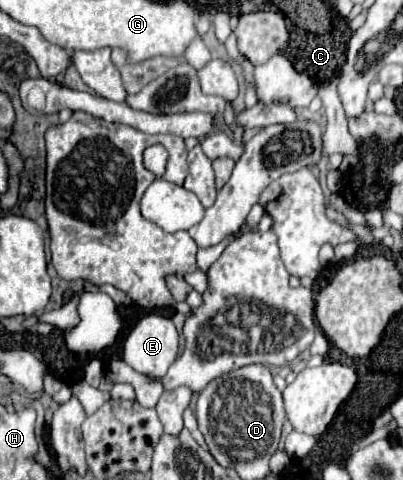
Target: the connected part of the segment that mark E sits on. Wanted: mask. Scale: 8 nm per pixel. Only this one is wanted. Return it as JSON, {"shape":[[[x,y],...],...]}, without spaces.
{"shape":[[[149,313],[143,315],[125,335],[123,339],[123,361],[133,367],[137,373],[143,375],[153,375],[153,377],[163,377],[169,369],[169,365],[175,361],[179,351],[179,333],[175,329],[175,325],[171,323],[171,319],[157,315],[157,313]]]}

